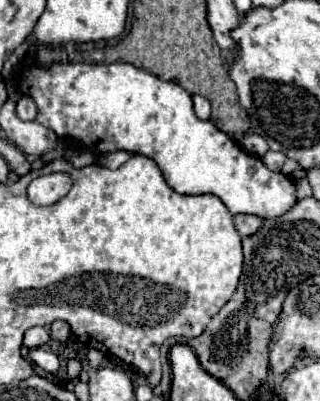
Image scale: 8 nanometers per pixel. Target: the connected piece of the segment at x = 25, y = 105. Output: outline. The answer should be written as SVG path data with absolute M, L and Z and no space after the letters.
M24 95L24 97L16 103L16 113L18 113L18 117L20 117L20 119L24 119L24 121L36 119L38 109L36 109L34 99L32 99L32 97L28 97L28 95Z

